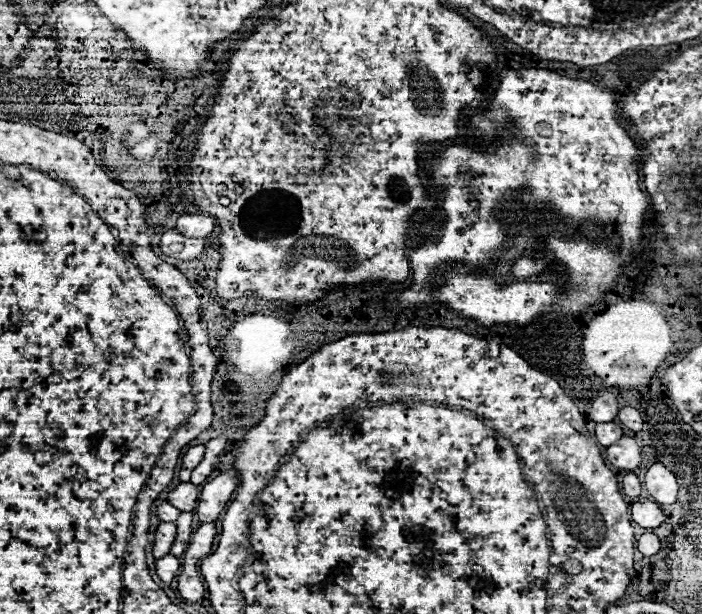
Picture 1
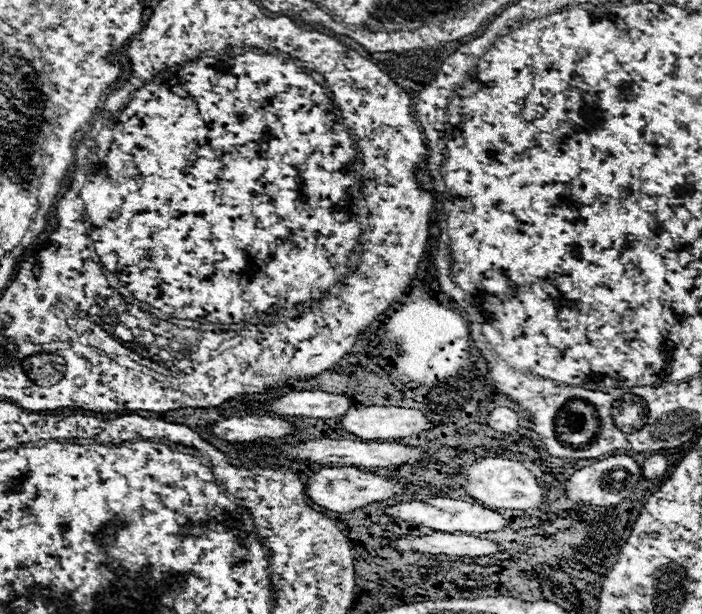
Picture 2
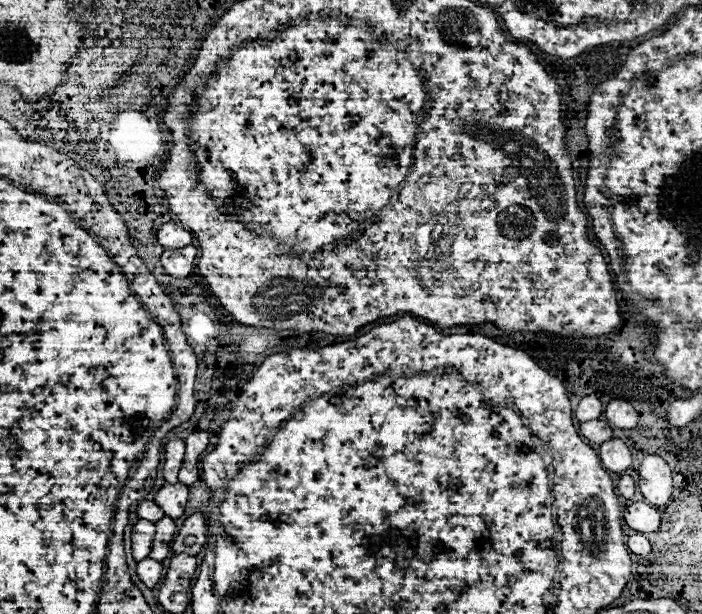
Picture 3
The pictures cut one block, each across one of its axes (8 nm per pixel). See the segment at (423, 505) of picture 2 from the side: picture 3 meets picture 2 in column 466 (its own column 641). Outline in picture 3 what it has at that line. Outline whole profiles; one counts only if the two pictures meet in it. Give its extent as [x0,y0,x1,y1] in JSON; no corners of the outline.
[624,502,660,532]

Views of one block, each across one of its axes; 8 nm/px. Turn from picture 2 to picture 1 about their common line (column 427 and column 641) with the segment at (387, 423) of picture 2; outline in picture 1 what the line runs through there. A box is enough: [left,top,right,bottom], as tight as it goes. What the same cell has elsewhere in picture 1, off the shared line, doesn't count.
[618,406,644,432]

